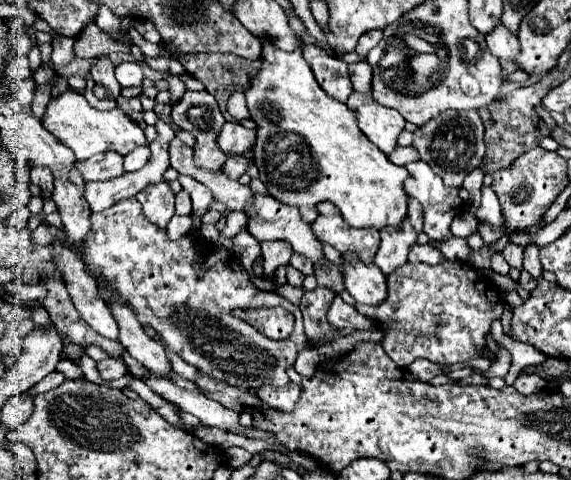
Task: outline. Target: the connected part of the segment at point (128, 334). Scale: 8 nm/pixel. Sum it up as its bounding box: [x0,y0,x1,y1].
[109,303,171,377]

